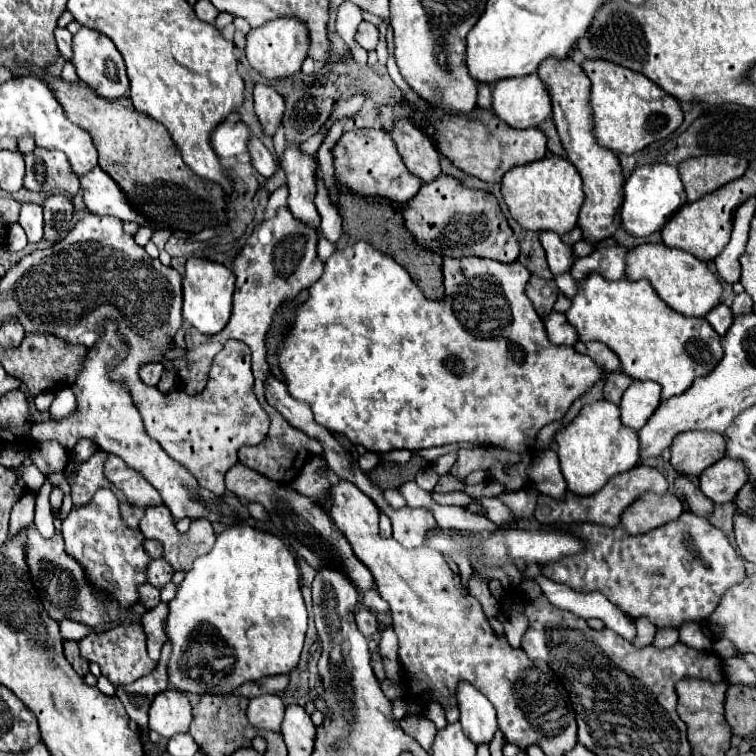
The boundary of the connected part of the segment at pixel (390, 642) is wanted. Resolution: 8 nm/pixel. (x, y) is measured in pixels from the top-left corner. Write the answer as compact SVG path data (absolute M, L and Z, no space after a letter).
M388 627L384 629L382 633L382 641L378 645L378 651L382 657L386 657L388 661L398 661L398 641L396 641L396 635L394 631Z

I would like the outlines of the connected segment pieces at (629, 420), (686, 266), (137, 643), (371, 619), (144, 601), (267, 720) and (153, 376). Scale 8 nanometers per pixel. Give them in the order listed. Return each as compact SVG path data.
M634 381L622 401L620 401L620 413L622 423L632 429L642 429L646 421L652 417L652 413L658 409L662 401L662 387L654 381Z
M644 243L628 251L626 257L626 277L632 281L648 279L662 301L666 301L674 311L686 317L706 317L722 297L722 283L708 269L708 265L688 251L670 249L664 243Z
M116 627L104 633L90 633L78 641L80 655L88 661L96 661L104 677L108 677L114 685L126 685L136 681L138 677L150 673L156 663L148 659L146 653L146 635L136 627Z
M366 609L356 611L354 621L356 621L356 625L358 625L360 633L362 633L364 637L368 637L368 639L370 639L370 637L372 637L372 633L378 629L378 621L376 621L376 617L374 617L370 611L366 611Z
M142 583L138 585L138 603L144 607L144 609L154 609L158 603L160 603L160 589L152 587L150 583Z
M260 695L256 699L250 699L246 717L256 729L280 731L280 723L284 717L284 703L278 695Z
M146 363L140 371L140 379L150 385L150 387L156 387L160 377L162 377L162 371L164 371L164 365L162 363Z

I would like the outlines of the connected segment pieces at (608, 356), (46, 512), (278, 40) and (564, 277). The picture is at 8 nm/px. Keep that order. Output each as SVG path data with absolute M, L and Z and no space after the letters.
M578 341L574 345L574 349L582 355L588 355L600 369L604 371L616 371L620 367L620 359L618 355L604 343L600 341L590 341L590 343L584 343L584 341Z
M46 479L44 485L40 487L38 491L38 501L36 501L36 519L34 519L34 525L38 527L38 531L42 533L42 537L52 537L54 533L54 523L52 523L52 507L50 507L50 497L52 493L52 485L50 481Z
M282 17L268 21L258 29L250 29L250 33L246 35L248 63L268 79L280 79L298 73L302 61L308 57L308 49L310 49L310 37L306 33L306 23L298 21L296 17Z
M569 272L560 274L554 278L555 283L566 297L572 299L576 294L576 281Z

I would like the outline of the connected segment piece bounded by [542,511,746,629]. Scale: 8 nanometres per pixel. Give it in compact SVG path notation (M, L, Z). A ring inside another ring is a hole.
M690 511L682 513L680 519L676 519L676 521L672 521L672 523L666 523L666 525L654 529L654 531L648 531L648 533L642 533L642 535L636 535L636 537L630 537L622 527L614 527L614 529L612 529L612 527L604 527L604 525L570 525L570 527L566 527L566 529L570 529L572 533L576 533L578 537L582 537L582 539L588 543L588 549L586 549L584 553L576 555L576 557L566 557L566 561L562 559L562 561L556 561L556 563L542 565L544 575L546 575L548 579L552 579L552 581L556 581L556 583L564 583L564 585L568 585L568 587L572 587L572 589L576 589L576 591L600 591L600 593L604 593L614 605L618 605L626 615L630 615L632 619L648 617L656 627L676 627L676 629L678 629L684 621L700 621L700 619L706 619L706 617L716 609L718 599L722 597L722 593L724 593L730 585L740 583L740 581L746 577L746 573L744 573L744 559L736 553L736 549L730 545L730 541L726 539L726 535L724 535L720 529L712 527L704 517L698 517L698 515L690 513Z

